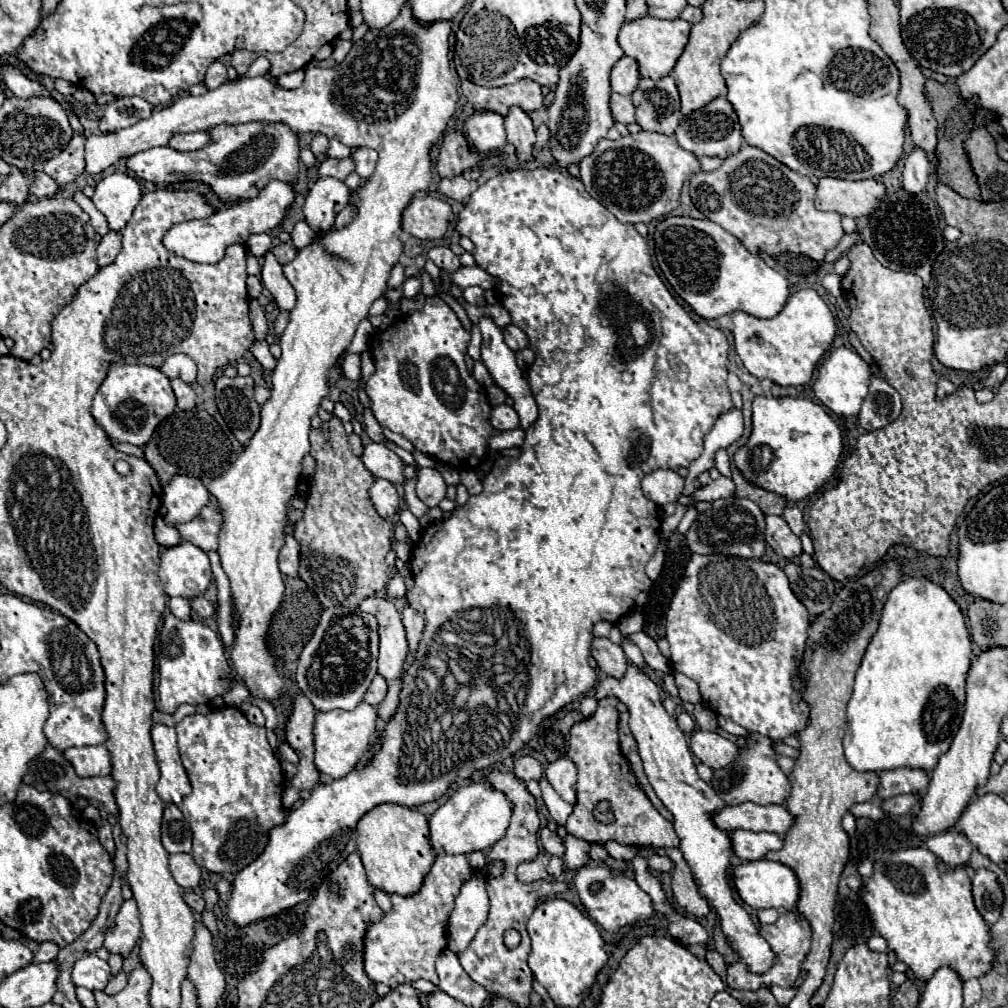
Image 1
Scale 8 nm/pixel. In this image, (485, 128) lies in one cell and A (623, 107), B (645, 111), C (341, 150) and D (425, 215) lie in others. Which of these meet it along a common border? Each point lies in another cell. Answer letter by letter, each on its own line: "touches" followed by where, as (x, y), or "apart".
A: apart
B: apart
C: apart
D: apart

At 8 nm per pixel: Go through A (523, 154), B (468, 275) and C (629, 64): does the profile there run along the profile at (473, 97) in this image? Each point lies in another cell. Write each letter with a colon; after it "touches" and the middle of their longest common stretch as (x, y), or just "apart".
A: touches (519, 108)
B: apart
C: apart

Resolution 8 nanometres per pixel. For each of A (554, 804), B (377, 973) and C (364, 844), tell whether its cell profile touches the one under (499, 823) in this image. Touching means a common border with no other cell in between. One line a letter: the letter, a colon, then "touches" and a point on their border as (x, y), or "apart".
A: apart
B: touches (452, 854)
C: touches (429, 837)

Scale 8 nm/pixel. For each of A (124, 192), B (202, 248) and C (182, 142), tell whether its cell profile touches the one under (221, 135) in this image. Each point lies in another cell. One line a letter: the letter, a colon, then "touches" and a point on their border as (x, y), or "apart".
A: touches (133, 175)
B: touches (263, 189)
C: touches (191, 150)

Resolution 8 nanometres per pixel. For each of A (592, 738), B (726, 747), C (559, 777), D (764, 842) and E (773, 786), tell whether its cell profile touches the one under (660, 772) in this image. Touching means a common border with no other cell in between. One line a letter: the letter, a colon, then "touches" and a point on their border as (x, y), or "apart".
A: touches (675, 834)
B: touches (689, 748)
C: apart
D: touches (732, 843)
E: touches (717, 795)

